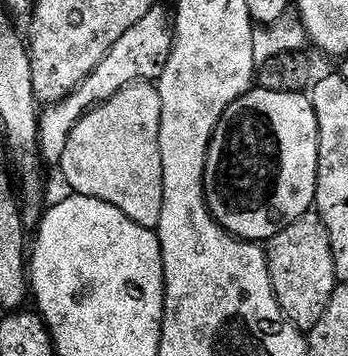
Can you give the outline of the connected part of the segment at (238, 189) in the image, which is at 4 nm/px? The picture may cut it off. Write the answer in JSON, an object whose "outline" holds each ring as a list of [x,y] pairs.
{"outline":[[[252,88],[246,94],[242,94],[229,108],[225,108],[225,116],[217,124],[217,128],[211,137],[209,152],[205,160],[205,176],[203,177],[203,195],[207,198],[209,212],[215,218],[215,223],[222,230],[227,230],[235,238],[241,238],[245,242],[266,243],[268,238],[277,236],[289,224],[293,224],[302,214],[308,213],[315,205],[315,189],[317,188],[317,176],[319,175],[319,129],[317,128],[317,116],[313,112],[313,104],[306,93],[267,91],[260,88]]]}

